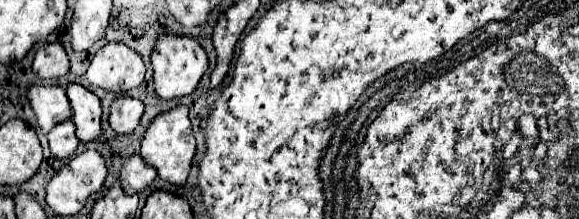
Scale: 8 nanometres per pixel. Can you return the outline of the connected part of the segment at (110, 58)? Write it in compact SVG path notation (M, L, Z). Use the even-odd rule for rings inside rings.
M106 43L92 59L86 77L92 85L112 93L124 93L144 81L142 57L124 43Z

